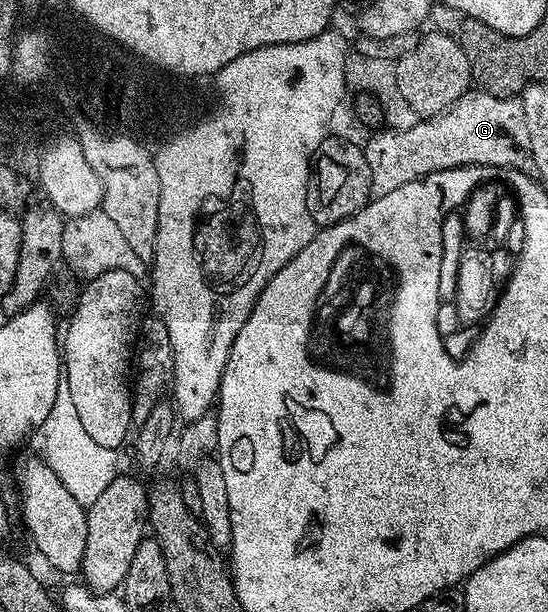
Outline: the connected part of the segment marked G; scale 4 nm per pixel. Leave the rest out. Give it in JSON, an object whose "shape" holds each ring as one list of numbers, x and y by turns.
{"shape":[[470,89,462,93,459,101,455,101,441,115,432,116,428,121,413,121,410,127,401,127,398,131,385,131,386,129,378,130,373,133,369,139,369,144,364,144,365,160,367,161,367,169,371,169,371,189,370,196,386,195,395,189,399,189,399,185,407,185,416,179,424,179,433,171,442,171,443,169,455,169,456,167,514,167,518,173,524,172,530,166,531,156,529,154,529,134,527,133,527,117,523,113,523,105,520,98,510,97,501,99,497,95,492,95,489,91,480,89]]}

